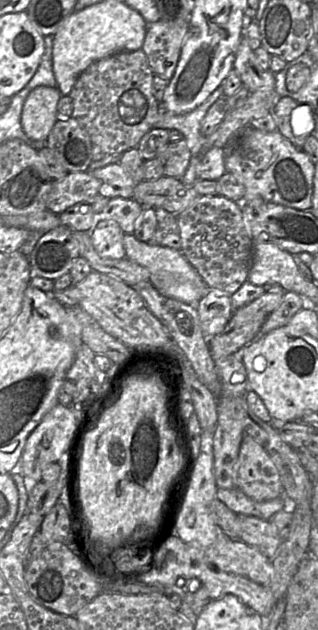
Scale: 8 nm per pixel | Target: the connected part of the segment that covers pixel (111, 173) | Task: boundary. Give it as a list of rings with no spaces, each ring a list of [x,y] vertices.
[[[111,163],[90,172],[100,182],[99,195],[108,199],[130,199],[137,183],[119,163]]]

